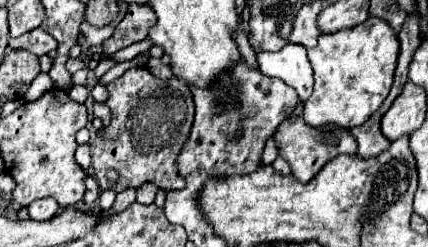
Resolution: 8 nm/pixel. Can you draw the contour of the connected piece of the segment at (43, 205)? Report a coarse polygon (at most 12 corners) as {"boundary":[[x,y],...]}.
{"boundary":[[52,198],[36,200],[28,206],[32,220],[44,222],[58,214]]}

